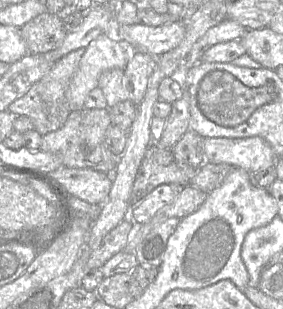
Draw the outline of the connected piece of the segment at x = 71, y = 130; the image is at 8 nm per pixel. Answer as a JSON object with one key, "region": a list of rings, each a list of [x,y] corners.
{"region":[[[109,108],[72,111],[65,124],[56,131],[42,136],[40,150],[52,153],[61,158],[63,167],[90,168],[108,174],[112,183],[118,157],[113,156],[104,145],[106,130],[112,125]]]}

